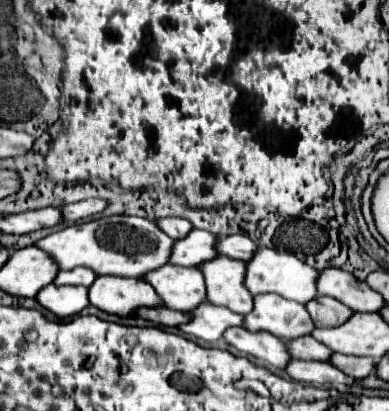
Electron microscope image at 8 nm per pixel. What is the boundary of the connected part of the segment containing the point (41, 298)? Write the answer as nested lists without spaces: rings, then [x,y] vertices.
[[[45,285],[41,293],[35,297],[47,311],[57,315],[59,319],[77,315],[81,309],[89,305],[87,289],[85,287],[57,287],[57,285]]]

